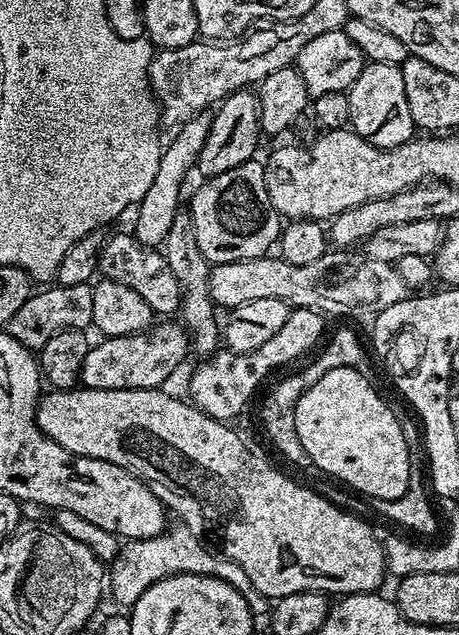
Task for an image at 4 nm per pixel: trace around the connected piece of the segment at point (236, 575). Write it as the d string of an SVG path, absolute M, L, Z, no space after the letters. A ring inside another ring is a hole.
M174 523L163 529L160 535L139 541L127 540L123 545L126 546L123 547L122 554L114 561L114 574L111 577L109 574L108 585L109 588L110 585L114 588L115 599L120 604L126 605L125 607L134 606L136 599L140 599L140 595L144 595L144 591L148 591L148 587L152 587L152 583L156 583L160 579L171 577L177 573L195 573L227 581L232 587L236 587L236 591L240 591L240 595L244 595L244 603L248 603L255 618L266 619L271 615L271 598L256 591L256 587L252 587L252 579L248 579L248 575L244 575L244 567L240 567L235 561L230 561L217 552L209 553L206 550L209 548L203 544L200 538L192 535L192 531L187 525Z

